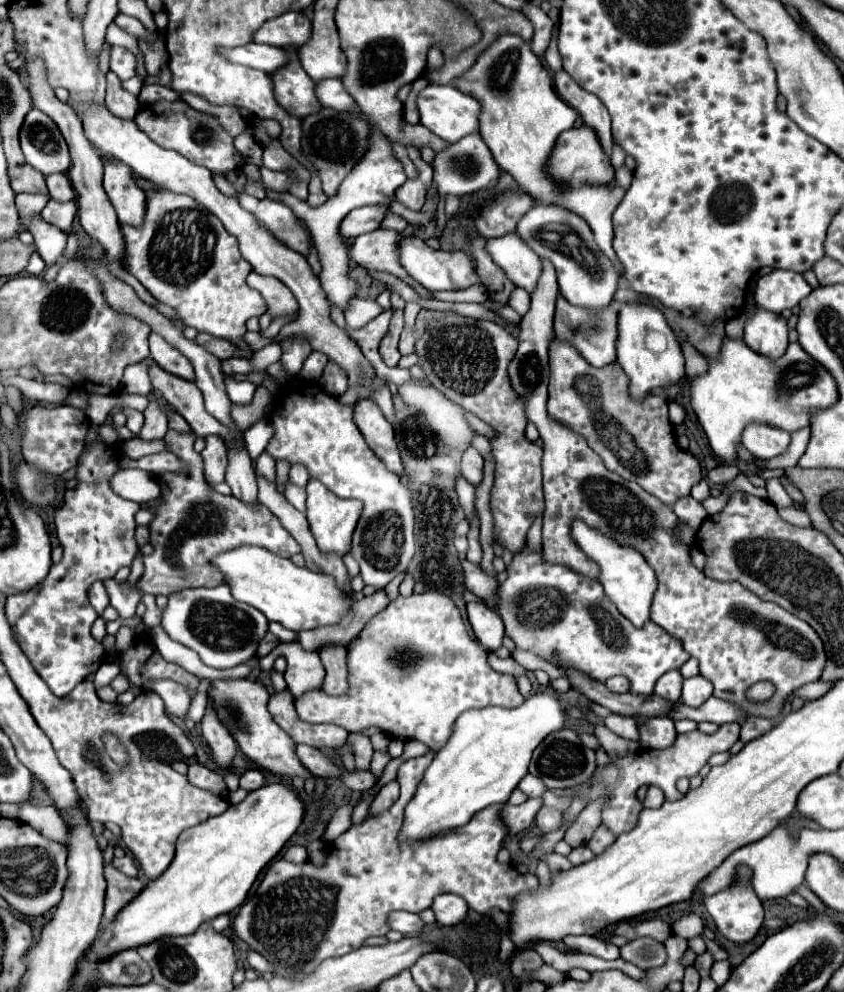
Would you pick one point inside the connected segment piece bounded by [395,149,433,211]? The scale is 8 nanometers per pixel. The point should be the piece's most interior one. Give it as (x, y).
(412, 192)

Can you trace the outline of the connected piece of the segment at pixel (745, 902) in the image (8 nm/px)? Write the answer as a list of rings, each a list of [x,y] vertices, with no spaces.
[[[737,881],[733,887],[707,897],[703,903],[717,931],[733,943],[751,941],[763,925],[761,901],[747,881]]]

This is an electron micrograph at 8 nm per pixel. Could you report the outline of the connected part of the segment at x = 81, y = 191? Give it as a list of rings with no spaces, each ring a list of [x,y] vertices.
[[[33,57],[25,63],[25,73],[27,73],[27,83],[29,83],[29,93],[33,97],[33,107],[41,109],[43,113],[47,113],[55,123],[57,127],[61,129],[61,135],[65,137],[67,145],[69,145],[69,153],[71,153],[71,167],[67,171],[71,183],[73,183],[73,189],[77,191],[77,205],[79,205],[79,221],[85,229],[85,233],[103,247],[105,251],[105,257],[113,263],[121,263],[121,255],[125,255],[125,241],[123,241],[123,233],[121,233],[121,227],[119,227],[119,221],[117,221],[117,215],[115,215],[115,209],[113,205],[109,203],[105,191],[103,191],[103,185],[101,185],[101,179],[103,179],[103,163],[101,163],[101,157],[97,155],[95,147],[87,141],[87,137],[83,135],[83,127],[81,127],[81,121],[79,117],[73,113],[73,109],[69,109],[69,105],[61,103],[55,93],[53,93],[53,87],[49,85],[47,81],[47,71],[45,71],[45,63],[41,57]]]

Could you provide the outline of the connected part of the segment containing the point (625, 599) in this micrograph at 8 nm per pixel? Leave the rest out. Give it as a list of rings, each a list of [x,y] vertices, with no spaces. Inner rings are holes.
[[[575,521],[573,523],[571,535],[573,535],[575,543],[585,551],[585,555],[589,559],[593,559],[601,567],[599,583],[605,587],[607,597],[617,605],[617,609],[635,627],[643,627],[651,619],[651,599],[653,599],[653,593],[655,593],[655,587],[657,587],[655,573],[647,565],[643,555],[633,551],[633,549],[629,549],[629,547],[621,547],[621,545],[613,543],[613,539],[601,535],[601,531],[597,531],[597,529],[587,527],[583,521]]]

